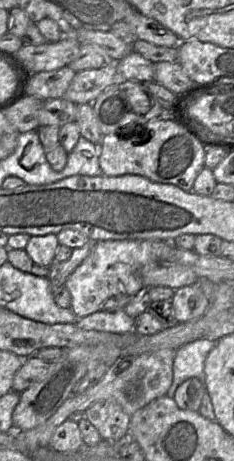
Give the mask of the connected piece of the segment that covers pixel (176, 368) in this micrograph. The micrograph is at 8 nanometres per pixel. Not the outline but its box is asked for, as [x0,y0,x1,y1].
[166,338,216,398]

